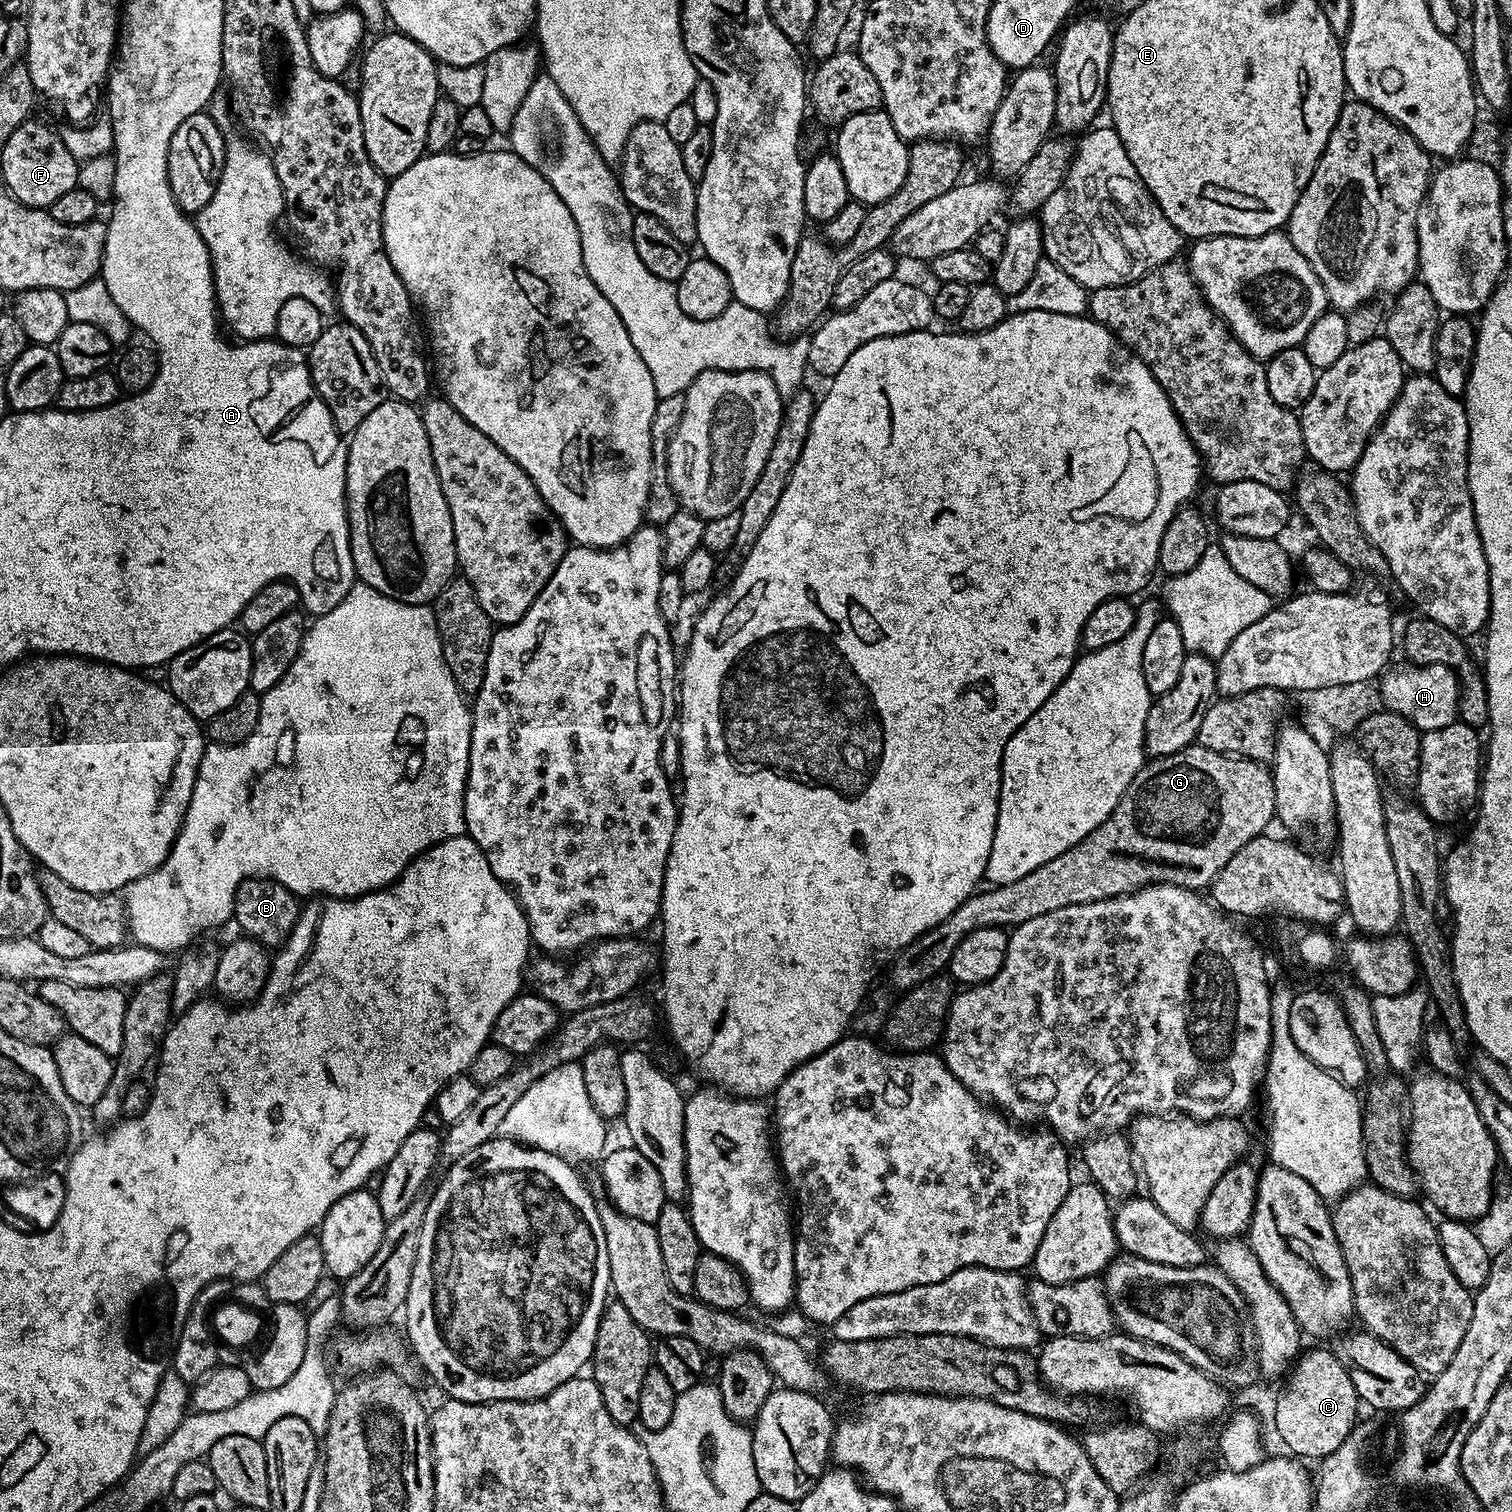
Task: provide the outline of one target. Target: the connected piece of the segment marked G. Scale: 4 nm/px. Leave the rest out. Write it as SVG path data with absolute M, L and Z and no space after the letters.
M1195 742L1169 756L1158 756L1149 759L1145 763L1144 768L1138 770L1134 782L1130 782L1126 794L1122 794L1118 806L1114 806L1110 818L1106 818L1106 822L1102 822L1102 826L1098 826L1098 830L1086 834L1086 838L1082 838L1082 842L1078 842L1078 846L1070 846L1070 850L1066 850L1066 854L1058 854L1058 858L1050 858L1050 862L1045 862L1043 866L1038 866L1038 870L1030 870L1030 874L1018 878L1018 882L989 887L987 889L989 892L984 892L985 890L977 891L966 902L962 902L962 906L958 906L958 910L954 910L954 914L950 914L950 918L938 922L938 926L934 926L929 932L923 932L915 942L901 950L890 965L893 984L891 987L893 989L907 990L918 986L922 982L926 982L930 978L941 975L947 969L954 950L958 950L958 942L962 942L962 938L966 938L966 934L970 934L970 930L975 928L1015 926L1022 922L1030 922L1030 918L1038 918L1038 914L1050 914L1050 910L1063 910L1065 906L1078 906L1086 902L1098 902L1106 898L1125 896L1131 892L1136 892L1140 888L1144 888L1148 884L1173 884L1174 886L1182 886L1193 890L1207 889L1211 885L1213 878L1218 874L1218 870L1222 870L1222 866L1226 866L1226 862L1230 862L1230 858L1234 858L1234 854L1238 854L1238 850L1242 850L1242 846L1246 846L1246 842L1250 842L1255 836L1265 835L1269 831L1268 823L1273 823L1275 814L1276 799L1274 798L1272 773L1259 760L1246 760L1243 756L1229 756L1227 752L1210 750Z

